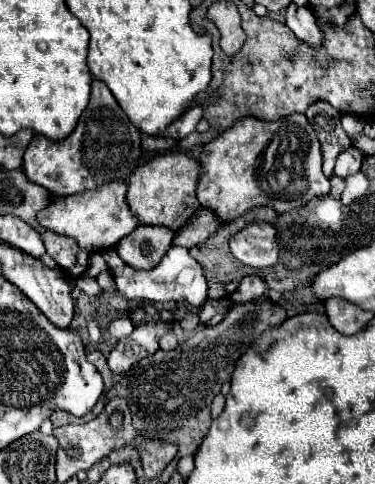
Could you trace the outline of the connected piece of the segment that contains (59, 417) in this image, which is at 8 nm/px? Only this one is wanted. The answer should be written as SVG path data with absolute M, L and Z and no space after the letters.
M54 410L54 414L50 416L50 420L52 420L52 424L54 424L54 426L66 426L66 424L84 424L84 422L88 422L90 418L94 418L96 414L98 414L98 410L92 410L88 416L76 418L76 416L72 416L70 412L64 412L64 410Z

